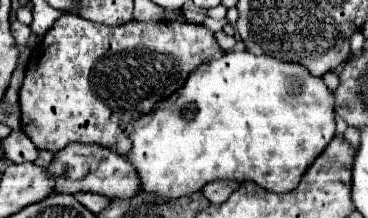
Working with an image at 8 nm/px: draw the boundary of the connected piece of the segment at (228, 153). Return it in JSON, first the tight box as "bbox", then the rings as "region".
{"bbox":[127,50,335,198],"region":[[[247,50],[203,62],[163,104],[167,106],[139,116],[127,128],[127,136],[133,142],[127,158],[137,170],[141,190],[163,198],[189,196],[203,190],[205,184],[225,178],[237,182],[249,180],[269,192],[289,192],[335,136],[333,92],[325,88],[321,78],[311,76],[301,64],[255,56]]]}

